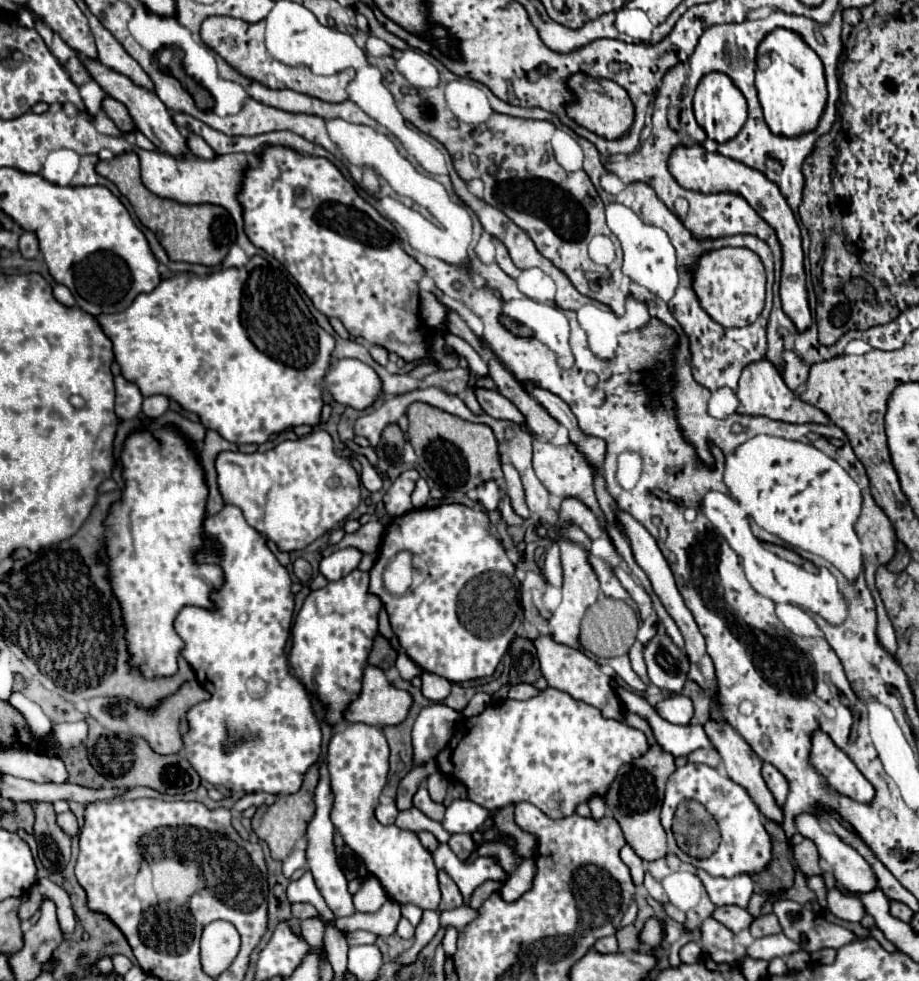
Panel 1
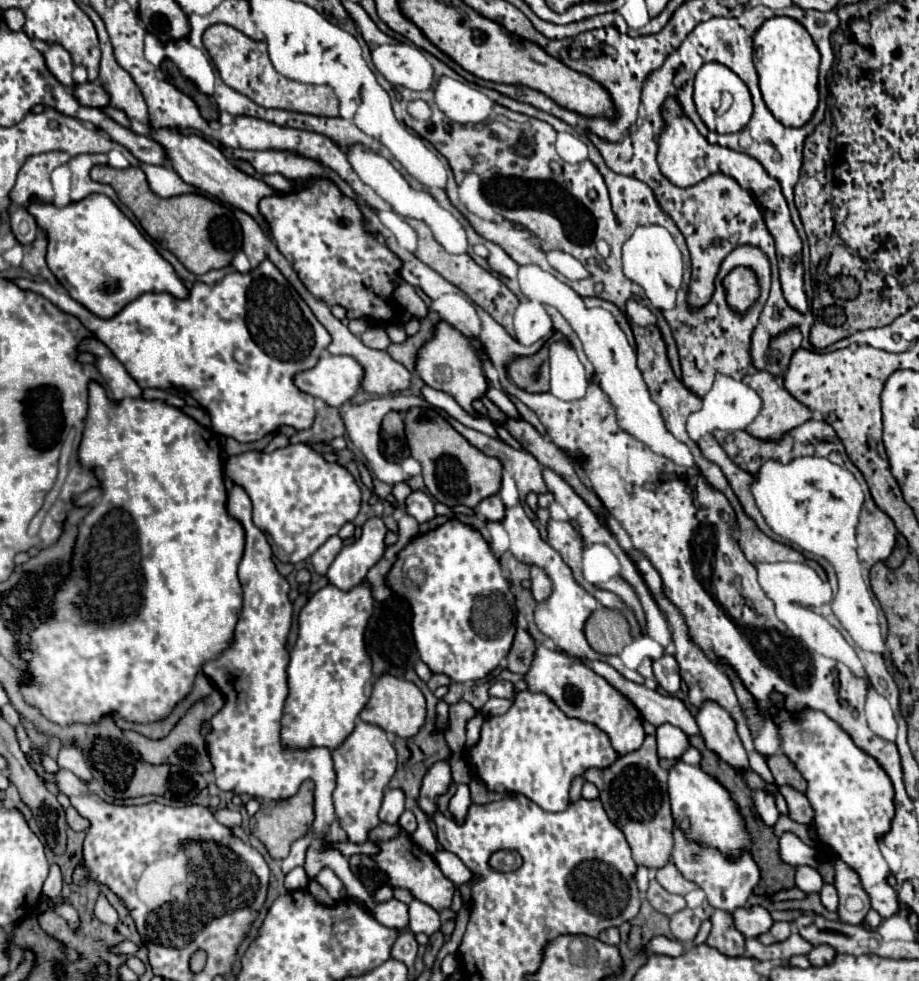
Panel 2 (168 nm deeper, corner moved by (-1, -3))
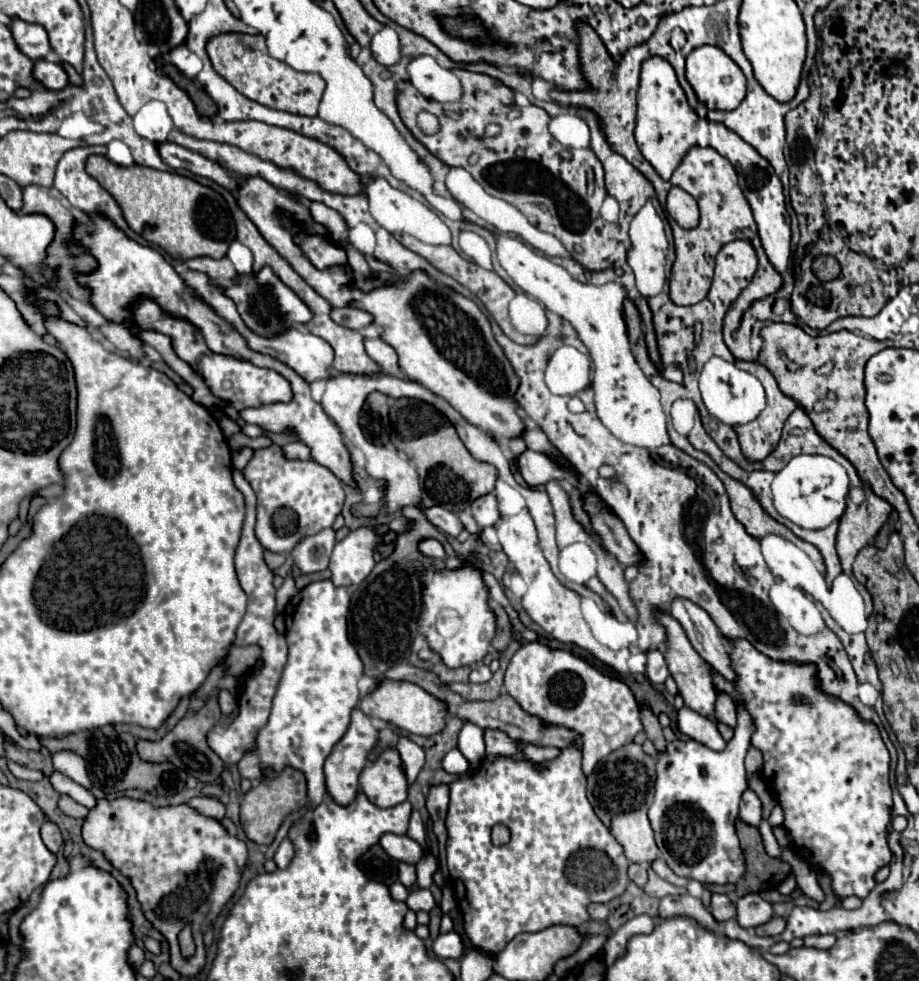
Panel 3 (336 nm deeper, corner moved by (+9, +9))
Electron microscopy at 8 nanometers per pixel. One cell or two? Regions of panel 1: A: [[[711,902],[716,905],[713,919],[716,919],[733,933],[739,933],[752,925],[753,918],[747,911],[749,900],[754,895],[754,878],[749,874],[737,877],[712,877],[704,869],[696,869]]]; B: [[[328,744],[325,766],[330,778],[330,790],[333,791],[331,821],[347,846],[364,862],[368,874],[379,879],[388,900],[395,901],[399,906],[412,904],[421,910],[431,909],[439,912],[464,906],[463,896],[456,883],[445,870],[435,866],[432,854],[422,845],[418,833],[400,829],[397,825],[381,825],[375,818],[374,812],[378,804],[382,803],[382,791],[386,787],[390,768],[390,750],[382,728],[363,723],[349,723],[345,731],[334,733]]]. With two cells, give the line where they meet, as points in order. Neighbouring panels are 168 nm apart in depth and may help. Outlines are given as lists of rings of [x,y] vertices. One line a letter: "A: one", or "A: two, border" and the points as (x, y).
A: two, border (716, 907), (725, 904), (735, 904), (746, 909)
B: two, border (438, 869), (437, 880), (440, 892), (438, 909)

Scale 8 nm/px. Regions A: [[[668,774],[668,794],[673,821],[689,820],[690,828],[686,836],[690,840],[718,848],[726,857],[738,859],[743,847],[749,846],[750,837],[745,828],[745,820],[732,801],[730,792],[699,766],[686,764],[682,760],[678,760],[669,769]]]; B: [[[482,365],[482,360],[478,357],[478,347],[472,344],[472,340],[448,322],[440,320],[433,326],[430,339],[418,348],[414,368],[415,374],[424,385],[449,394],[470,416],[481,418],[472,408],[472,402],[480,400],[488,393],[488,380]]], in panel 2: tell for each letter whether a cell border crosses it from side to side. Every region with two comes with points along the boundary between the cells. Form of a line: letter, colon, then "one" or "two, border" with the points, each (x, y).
A: one
B: one

